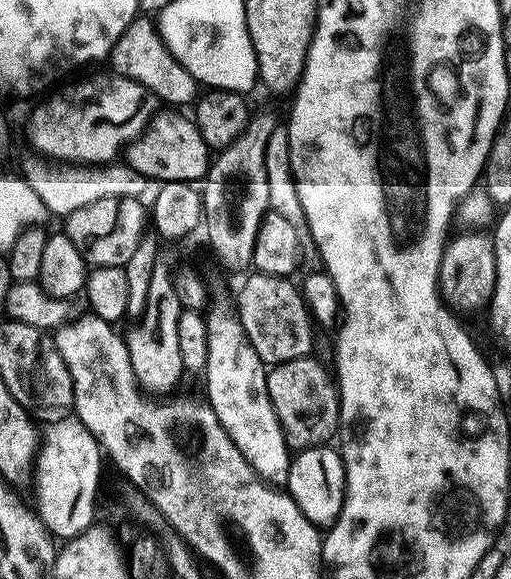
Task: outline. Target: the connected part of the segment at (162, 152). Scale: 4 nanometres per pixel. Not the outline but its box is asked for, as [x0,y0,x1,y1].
[128,112,208,183]

